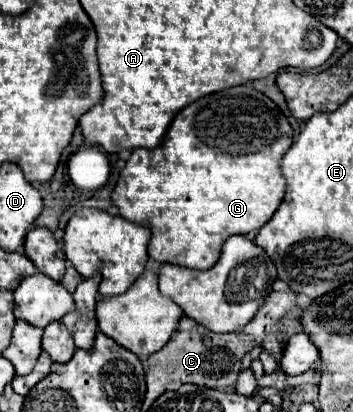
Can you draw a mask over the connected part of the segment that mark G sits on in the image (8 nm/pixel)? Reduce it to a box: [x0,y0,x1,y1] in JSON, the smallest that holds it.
[111,86,293,270]

